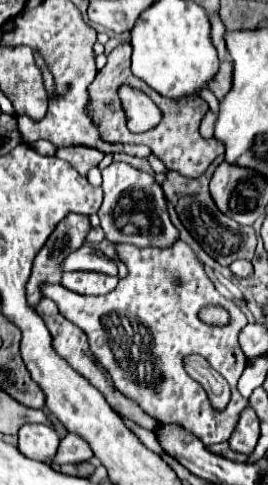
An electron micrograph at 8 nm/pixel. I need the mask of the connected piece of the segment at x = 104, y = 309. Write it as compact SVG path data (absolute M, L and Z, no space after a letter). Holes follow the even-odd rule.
M178 240L168 248L138 248L134 244L114 246L118 260L128 268L128 276L122 278L110 294L76 296L60 284L46 282L40 284L44 298L52 298L60 314L84 330L90 350L108 370L114 386L136 400L146 414L164 424L174 422L184 426L206 446L226 442L236 428L240 412L248 406L248 400L236 388L248 364L238 344L238 332L248 324L246 316L232 300L218 294L204 272L202 260L186 242ZM174 278L180 278L180 284L176 284ZM206 304L222 304L232 314L232 322L224 328L204 324L198 318L198 310ZM188 354L202 354L230 384L232 398L224 410L214 410L202 384L186 374L182 358Z

